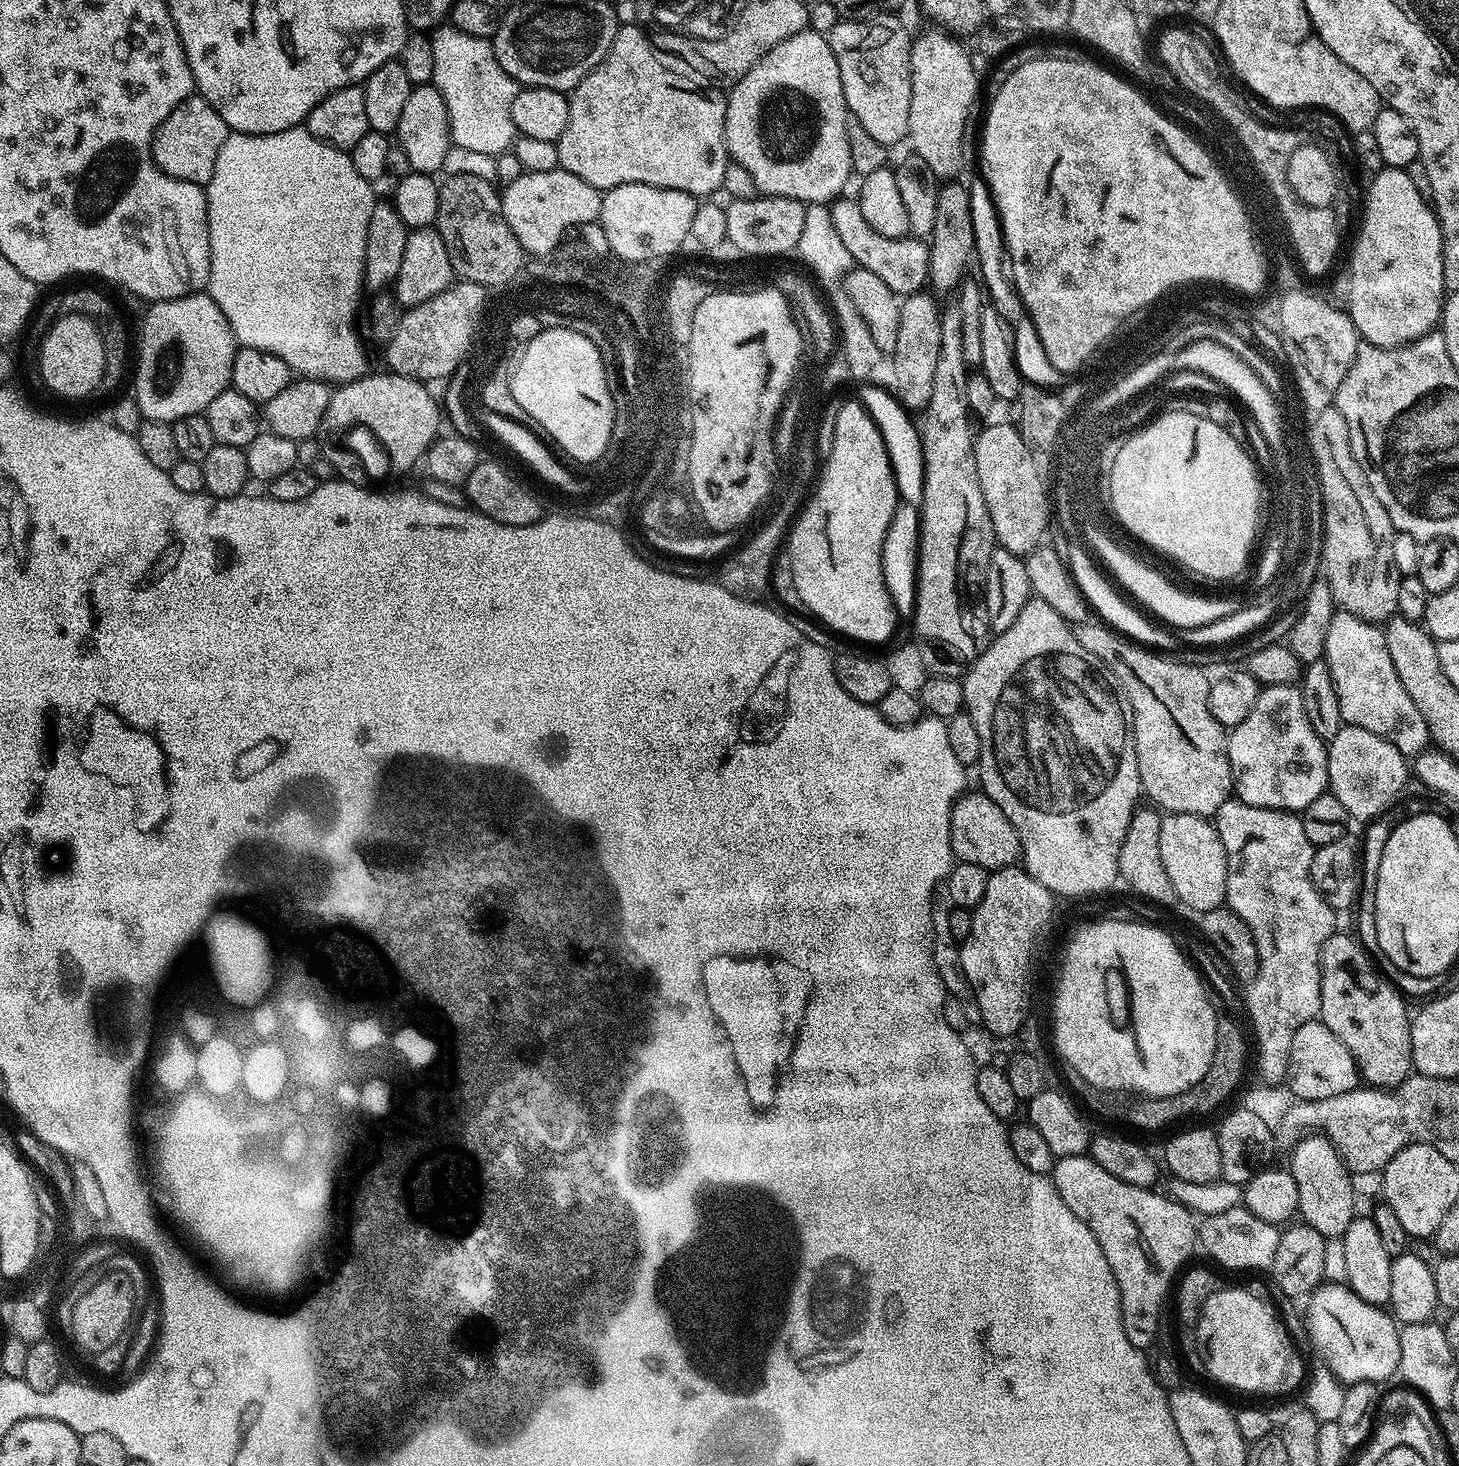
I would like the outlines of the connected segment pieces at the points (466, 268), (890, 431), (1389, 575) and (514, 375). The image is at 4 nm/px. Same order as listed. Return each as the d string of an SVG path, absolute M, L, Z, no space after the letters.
M460 172L448 181L443 181L440 184L438 214L434 225L446 246L446 254L450 254L453 273L461 281L477 284L485 290L500 288L510 282L512 284L520 268L526 264L524 247L504 217L500 205L501 193L497 185L489 180L483 180L472 172Z
M868 382L858 393L858 399L864 409L872 415L872 421L878 426L882 434L882 442L888 451L888 461L892 463L892 474L896 477L896 490L901 501L904 500L912 506L919 506L924 501L924 451L920 441L919 427L910 417L909 409L900 403L899 399L891 391L884 388L876 388L875 383Z
M1334 406L1324 408L1319 413L1319 421L1311 425L1314 432L1316 456L1319 457L1321 472L1324 478L1324 490L1327 501L1324 504L1324 532L1322 553L1322 576L1327 580L1332 599L1343 611L1354 614L1360 620L1384 622L1397 615L1398 586L1400 571L1394 566L1394 538L1397 531L1390 522L1390 514L1374 498L1374 490L1366 482L1366 474L1358 466L1354 454L1350 450L1350 430L1346 426L1346 418Z
M561 326L537 331L523 345L522 350L524 353L521 354L516 369L513 367L510 372L514 399L522 406L522 410L526 410L526 414L530 414L530 418L538 421L539 431L549 436L553 444L557 444L564 455L592 466L593 454L600 452L602 438L606 438L609 433L608 399L611 398L607 372L594 342L575 327Z

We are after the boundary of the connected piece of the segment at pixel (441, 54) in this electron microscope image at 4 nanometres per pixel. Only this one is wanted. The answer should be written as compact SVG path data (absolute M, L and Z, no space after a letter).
M442 24L434 28L431 38L434 59L431 83L439 90L447 106L449 137L453 145L474 154L484 154L489 158L495 158L509 151L518 135L510 114L510 107L513 106L520 86L512 76L502 70L493 52L491 41L485 37L468 35L451 24Z

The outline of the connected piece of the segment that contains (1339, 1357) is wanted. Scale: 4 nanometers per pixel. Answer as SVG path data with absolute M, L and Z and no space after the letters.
M1321 1283L1320 1287L1312 1293L1308 1304L1308 1332L1312 1335L1314 1343L1320 1347L1324 1355L1323 1363L1332 1369L1337 1379L1345 1385L1358 1382L1370 1382L1379 1385L1380 1380L1388 1380L1395 1377L1400 1370L1400 1328L1397 1321L1381 1307L1367 1304L1352 1289L1340 1284Z

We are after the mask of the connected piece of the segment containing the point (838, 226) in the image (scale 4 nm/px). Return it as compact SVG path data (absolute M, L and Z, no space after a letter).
M844 199L831 201L830 211L834 230L838 230L838 238L852 255L853 261L859 267L870 270L870 274L878 274L878 278L882 278L882 282L886 282L886 286L890 286L890 290L894 290L901 297L921 291L929 283L929 245L920 238L882 238L882 234L878 234L878 230L871 228L866 218L862 218L859 203L855 199Z

